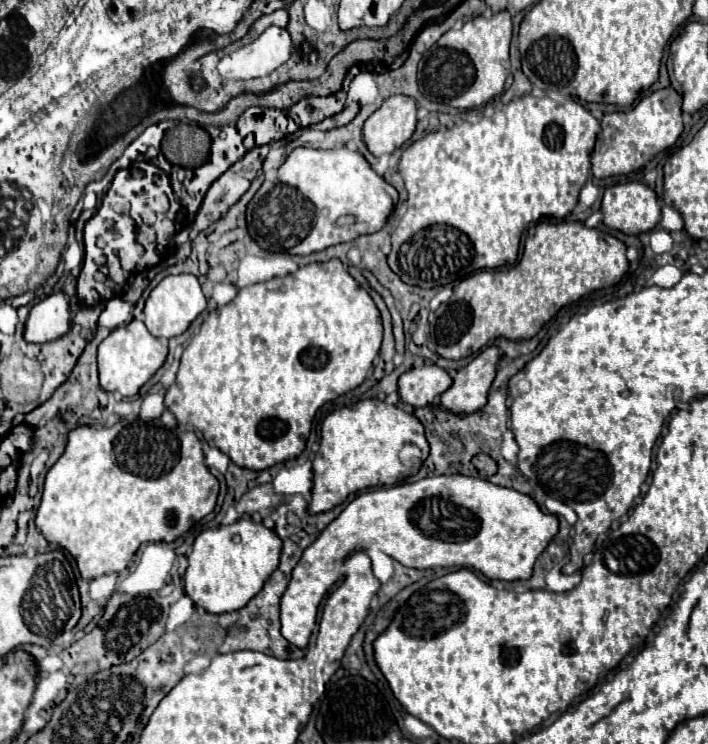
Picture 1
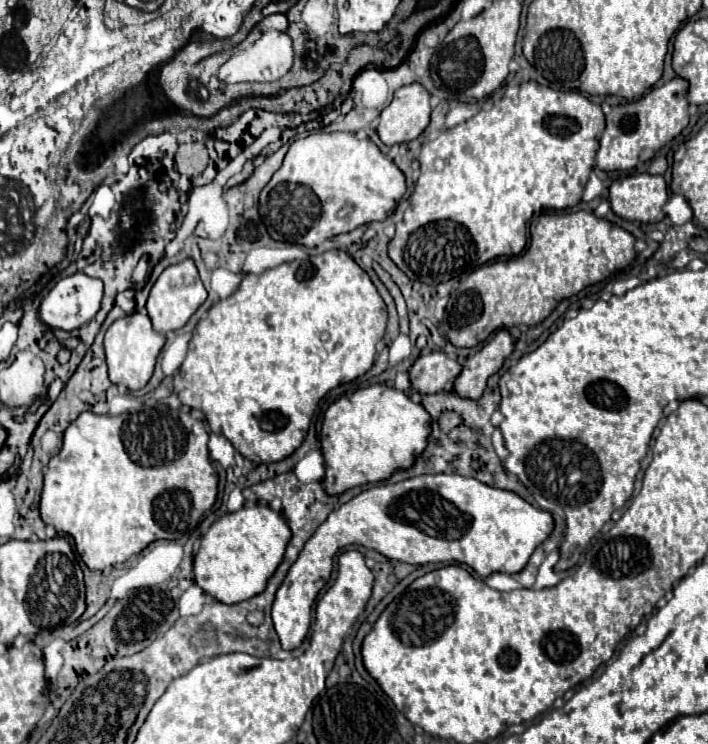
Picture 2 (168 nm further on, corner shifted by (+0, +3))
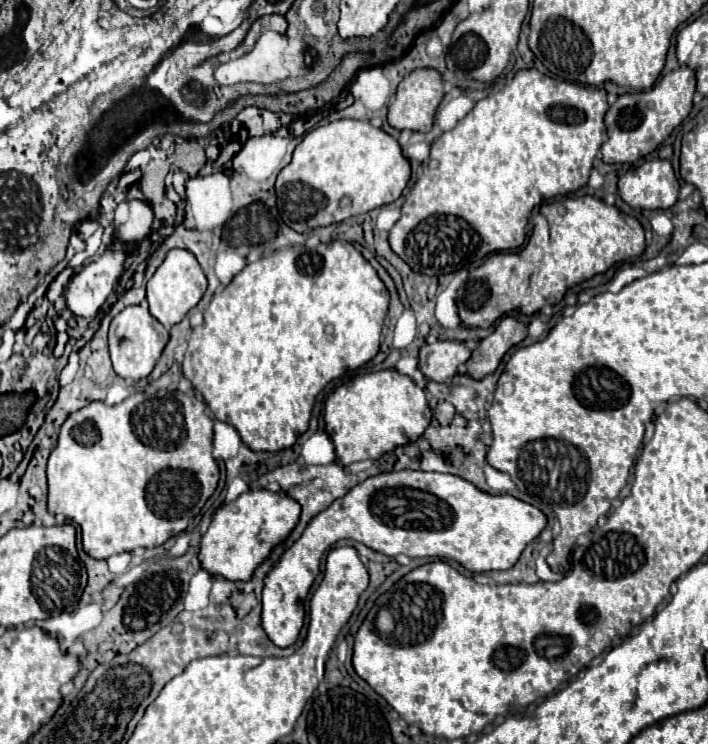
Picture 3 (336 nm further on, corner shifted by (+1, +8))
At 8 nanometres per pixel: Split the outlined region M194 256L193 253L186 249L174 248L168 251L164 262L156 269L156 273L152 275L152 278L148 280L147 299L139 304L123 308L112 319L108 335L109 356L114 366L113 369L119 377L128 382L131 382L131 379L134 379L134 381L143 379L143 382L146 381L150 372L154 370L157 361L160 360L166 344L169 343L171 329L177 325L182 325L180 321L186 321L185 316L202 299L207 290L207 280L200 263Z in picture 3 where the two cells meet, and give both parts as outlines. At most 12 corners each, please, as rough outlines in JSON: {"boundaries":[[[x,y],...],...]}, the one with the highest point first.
{"boundaries":[[[174,248],[147,283],[150,314],[173,329],[207,290],[193,253]],[[147,300],[109,327],[114,371],[146,381],[171,338]]]}

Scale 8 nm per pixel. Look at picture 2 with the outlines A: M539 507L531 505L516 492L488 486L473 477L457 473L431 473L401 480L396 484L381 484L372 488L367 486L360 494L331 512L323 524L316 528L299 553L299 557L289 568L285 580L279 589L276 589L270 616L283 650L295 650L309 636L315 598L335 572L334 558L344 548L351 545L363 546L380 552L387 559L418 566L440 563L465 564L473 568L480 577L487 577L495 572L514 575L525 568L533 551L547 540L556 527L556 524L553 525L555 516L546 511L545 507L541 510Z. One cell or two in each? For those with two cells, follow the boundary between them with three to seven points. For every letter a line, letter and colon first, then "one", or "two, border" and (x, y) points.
A: one

